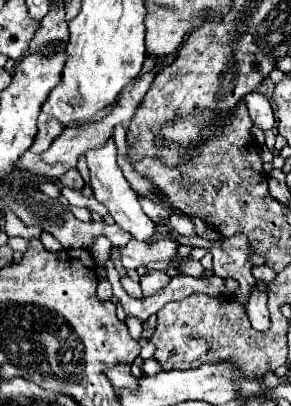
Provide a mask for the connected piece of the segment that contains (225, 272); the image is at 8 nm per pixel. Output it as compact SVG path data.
M173 233L173 237L181 245L193 245L193 247L205 247L213 255L213 271L221 279L235 279L239 281L239 289L235 293L235 299L239 299L243 305L247 303L247 291L255 287L255 277L251 273L251 243L247 235L237 233L229 239L221 241L205 241L199 235L193 237L183 237L179 233Z

